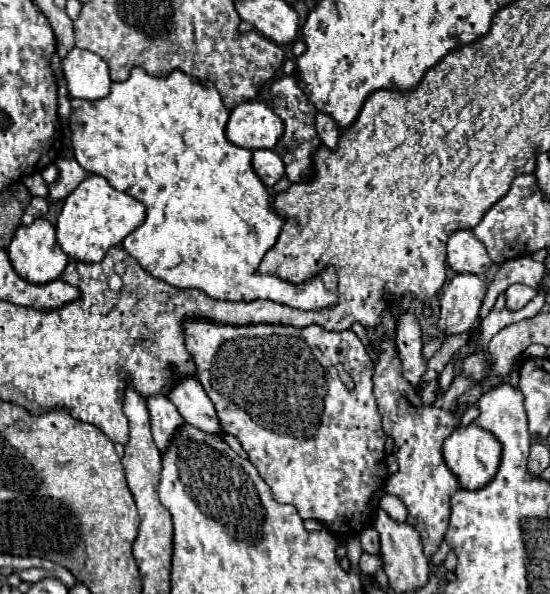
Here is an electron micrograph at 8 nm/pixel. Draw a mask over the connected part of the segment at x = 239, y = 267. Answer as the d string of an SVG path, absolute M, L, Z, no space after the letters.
M133 68L129 80L125 82L113 82L111 84L111 94L107 98L89 102L89 100L71 100L71 130L73 130L73 156L75 160L89 172L89 174L99 174L105 176L109 180L109 184L113 184L113 188L127 192L129 196L137 198L145 208L147 208L147 218L145 222L131 232L125 240L123 240L123 248L141 264L141 268L145 268L149 274L153 274L155 278L161 278L173 286L179 288L197 288L201 292L205 292L207 296L215 298L215 300L233 300L233 302L253 302L253 300L271 300L277 304L285 304L291 306L295 310L323 310L329 306L337 304L337 272L333 266L323 268L321 272L317 272L313 278L301 282L301 284L293 284L289 280L281 280L279 276L271 276L271 274L259 274L259 264L263 260L263 256L277 244L277 236L281 234L281 228L285 224L285 218L279 216L271 204L271 196L265 188L265 184L259 180L259 176L255 174L253 166L251 166L251 150L239 148L231 142L227 142L225 138L225 124L229 120L229 112L223 106L223 100L215 88L215 84L209 82L199 82L195 78L189 78L187 74L175 70L171 72L167 78L153 78L149 76L145 70L141 68Z

